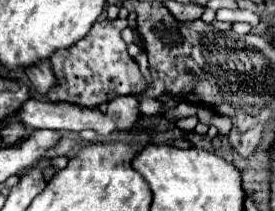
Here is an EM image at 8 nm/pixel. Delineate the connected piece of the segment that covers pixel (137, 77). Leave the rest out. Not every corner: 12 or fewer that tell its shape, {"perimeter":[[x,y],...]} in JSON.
{"perimeter":[[98,20],[52,54],[50,102],[96,108],[148,82],[120,32]]}

